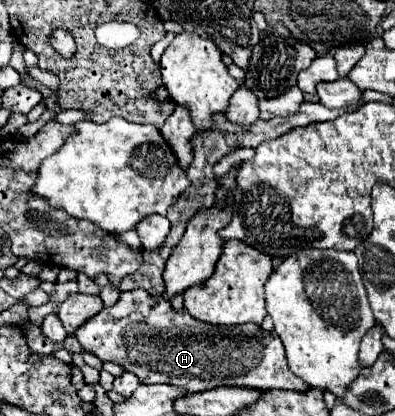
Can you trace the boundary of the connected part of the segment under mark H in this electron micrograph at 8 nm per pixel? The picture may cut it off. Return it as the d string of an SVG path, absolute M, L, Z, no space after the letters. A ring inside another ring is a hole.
M143 288L121 292L119 300L111 308L103 308L95 314L87 324L83 324L73 334L85 352L95 354L105 362L121 364L125 370L133 372L141 384L173 384L185 388L187 392L203 392L217 386L241 386L241 388L257 388L257 390L297 390L307 392L309 386L303 384L287 366L285 350L275 332L263 332L257 324L241 324L241 326L213 326L203 324L189 316L187 310L173 310L165 296L151 296Z

